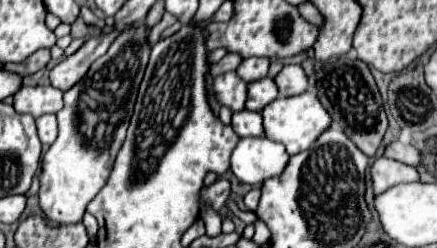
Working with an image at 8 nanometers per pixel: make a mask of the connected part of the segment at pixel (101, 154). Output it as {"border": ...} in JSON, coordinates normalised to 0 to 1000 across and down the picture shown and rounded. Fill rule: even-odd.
{"border":[[[320,97],[311,121],[284,121],[256,169],[247,210],[206,266],[201,298],[174,347],[146,371],[146,435],[128,460],[133,556],[101,621],[96,694],[87,710],[92,839],[101,855],[101,879],[128,911],[188,895],[197,831],[206,823],[206,806],[215,806],[215,790],[252,710],[261,637],[288,556],[316,347],[339,258],[343,185],[334,153],[339,121],[330,97]],[[188,435],[224,435],[220,524],[206,524],[206,500],[197,500],[197,516],[183,516],[183,476],[192,468]]]}

